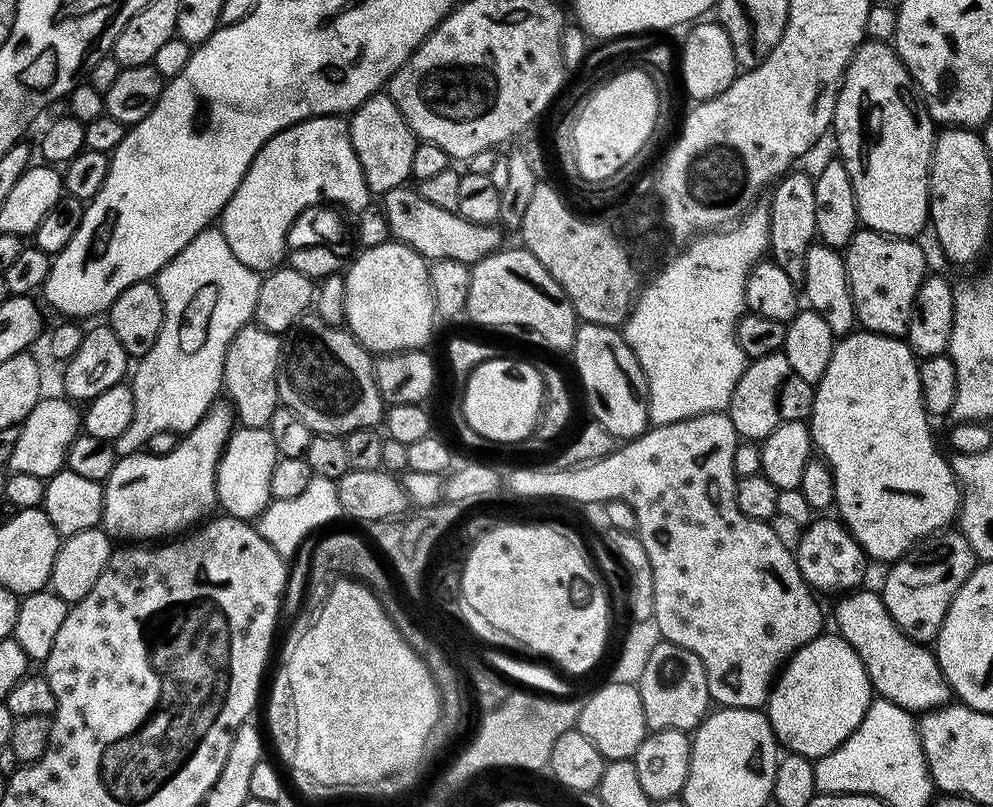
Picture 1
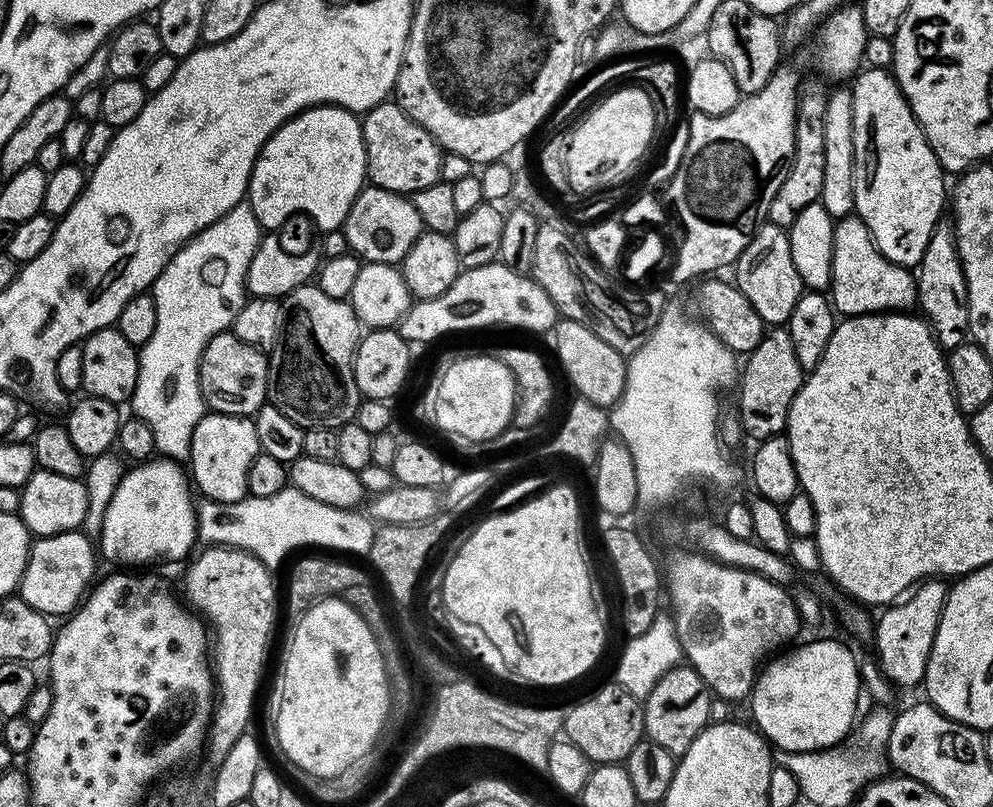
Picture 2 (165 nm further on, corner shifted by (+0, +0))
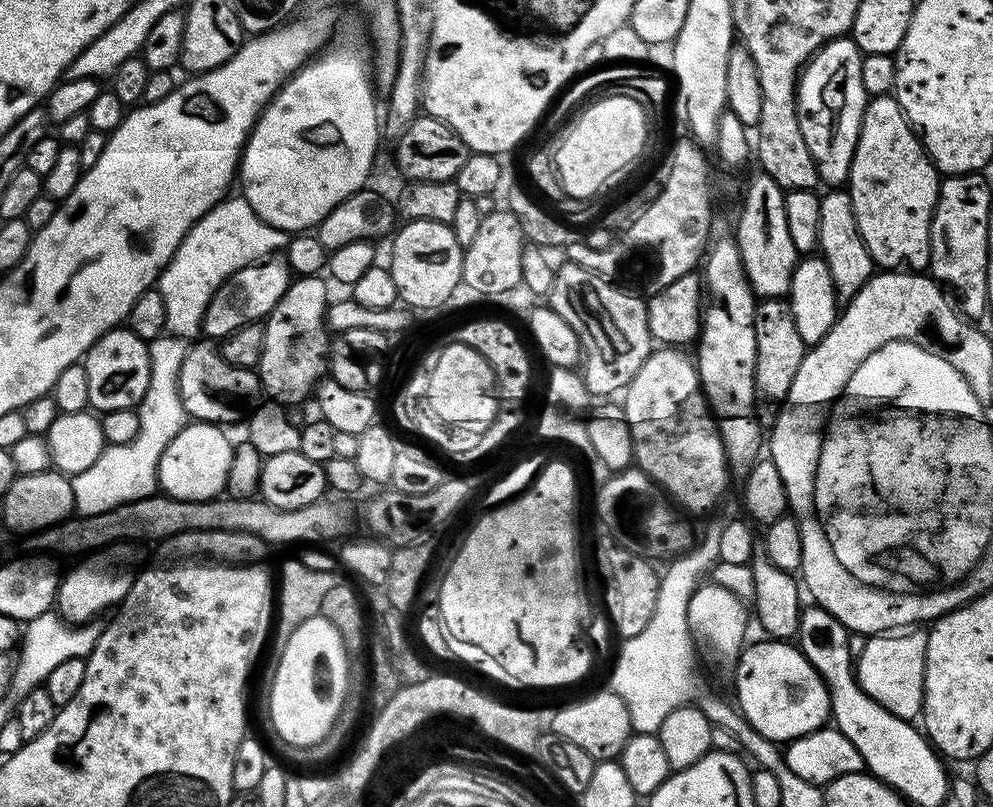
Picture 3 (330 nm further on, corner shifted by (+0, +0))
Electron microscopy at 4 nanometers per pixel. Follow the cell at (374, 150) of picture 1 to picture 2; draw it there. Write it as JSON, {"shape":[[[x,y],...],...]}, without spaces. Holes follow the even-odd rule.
{"shape":[[[385,102],[363,113],[362,127],[368,159],[367,179],[375,187],[401,194],[426,190],[440,180],[442,149],[421,124],[414,122],[395,102]]]}

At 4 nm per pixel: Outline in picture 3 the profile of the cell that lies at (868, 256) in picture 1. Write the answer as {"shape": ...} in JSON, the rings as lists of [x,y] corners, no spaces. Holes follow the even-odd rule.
{"shape":[[[828,190],[820,196],[818,214],[819,255],[830,266],[830,278],[834,278],[837,301],[847,302],[862,290],[862,286],[874,275],[872,256],[866,250],[852,205],[852,193],[847,190]]]}

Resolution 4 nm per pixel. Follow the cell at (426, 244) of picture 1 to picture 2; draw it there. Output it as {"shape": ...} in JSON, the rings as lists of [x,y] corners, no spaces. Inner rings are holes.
{"shape":[[[365,186],[360,189],[356,201],[350,206],[343,229],[349,249],[361,261],[396,266],[406,258],[410,246],[425,231],[425,226],[407,195]]]}

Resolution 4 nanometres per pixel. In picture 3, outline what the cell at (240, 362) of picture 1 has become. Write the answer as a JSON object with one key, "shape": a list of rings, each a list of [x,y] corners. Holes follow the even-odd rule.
{"shape":[[[200,338],[196,345],[193,343],[182,358],[178,394],[182,398],[185,417],[202,424],[221,426],[229,426],[235,420],[243,421],[262,400],[259,375],[250,368],[230,366],[219,347],[208,338]]]}

